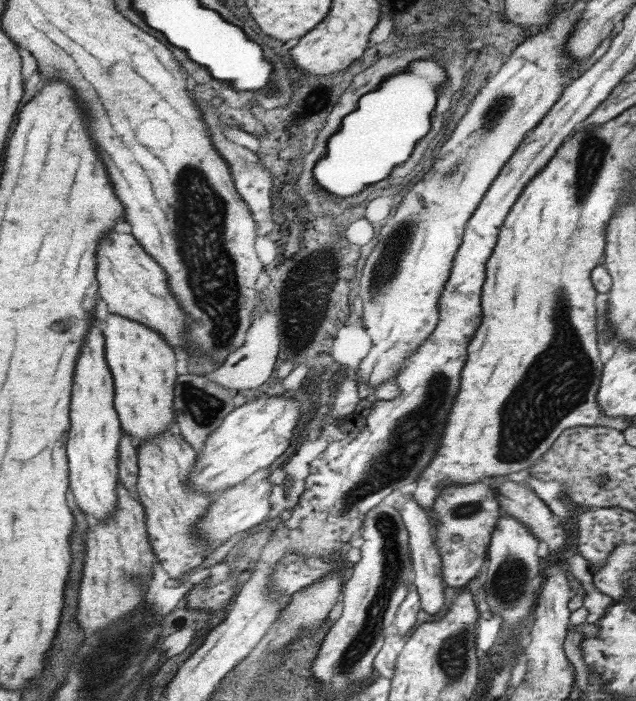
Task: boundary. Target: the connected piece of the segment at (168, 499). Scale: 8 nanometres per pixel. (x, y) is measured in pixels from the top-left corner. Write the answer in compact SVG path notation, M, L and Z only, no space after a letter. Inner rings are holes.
M176 429L167 430L158 438L138 447L139 452L139 500L145 506L147 530L160 566L171 579L181 580L187 572L199 568L212 550L199 535L198 526L207 510L215 502L216 495L201 493L193 487L191 472L198 465L199 452Z

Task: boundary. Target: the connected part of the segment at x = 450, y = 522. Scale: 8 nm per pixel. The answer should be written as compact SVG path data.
M485 481L471 484L451 484L443 490L435 502L433 513L437 515L435 526L436 546L439 548L444 565L444 582L450 588L465 588L477 578L485 568L485 555L489 554L490 544L499 518L505 513L499 503L493 484Z

